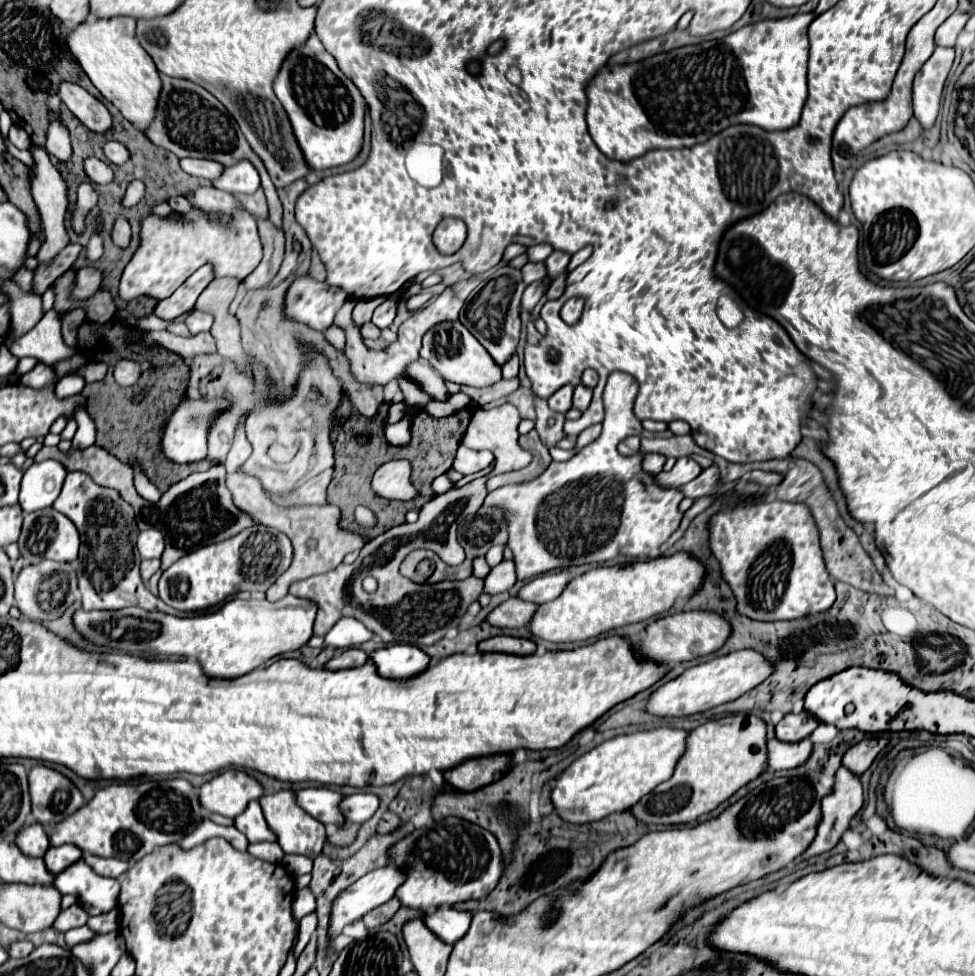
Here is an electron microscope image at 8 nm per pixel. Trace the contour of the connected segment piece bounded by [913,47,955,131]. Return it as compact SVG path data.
M935 47L929 61L921 67L913 81L913 117L923 131L929 131L937 119L941 93L949 69L953 65L955 51L949 47Z

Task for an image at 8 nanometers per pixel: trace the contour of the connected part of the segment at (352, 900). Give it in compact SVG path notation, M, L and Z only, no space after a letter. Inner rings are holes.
M397 865L379 867L355 881L333 903L329 937L337 937L345 925L363 919L363 915L367 915L371 909L393 899L401 881L405 881L405 871L401 871Z

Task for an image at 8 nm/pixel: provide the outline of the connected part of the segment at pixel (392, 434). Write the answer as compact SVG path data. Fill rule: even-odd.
M413 407L407 409L405 417L396 424L387 424L384 434L389 444L394 446L407 446L410 443L410 424L412 416L418 411Z

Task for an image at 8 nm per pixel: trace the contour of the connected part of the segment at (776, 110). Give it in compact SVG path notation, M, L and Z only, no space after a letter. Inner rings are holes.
M797 13L783 19L763 19L745 25L719 41L677 47L667 53L627 65L605 65L585 87L589 107L585 121L593 143L603 155L617 161L641 157L651 149L681 149L707 141L713 133L733 123L757 125L765 131L793 127L807 99L807 27L815 13Z

